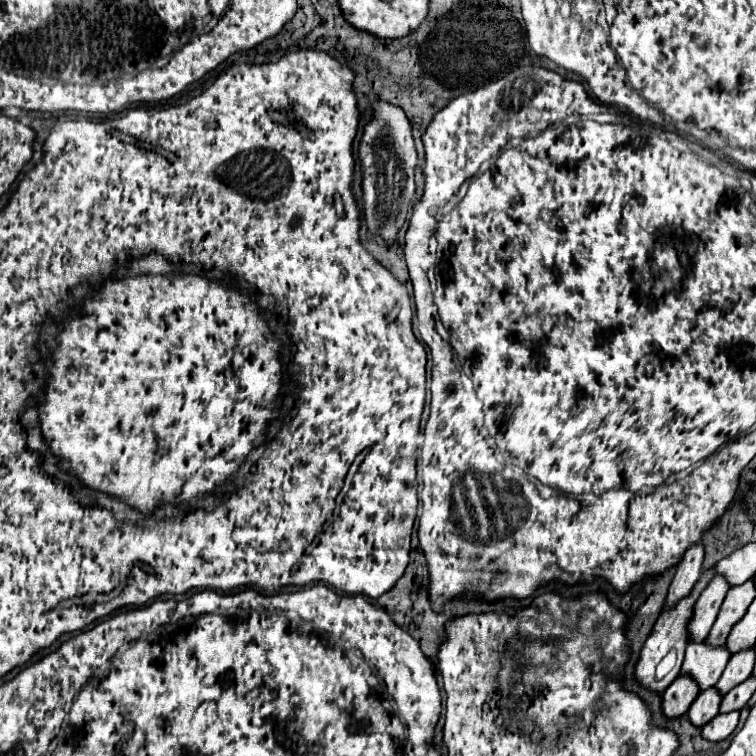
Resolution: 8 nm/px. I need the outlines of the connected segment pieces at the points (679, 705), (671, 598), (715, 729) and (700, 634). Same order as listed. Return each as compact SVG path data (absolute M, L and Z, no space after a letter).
M680 674L668 686L668 690L664 690L664 696L662 696L664 698L664 702L662 702L664 714L670 718L684 714L690 708L692 700L698 696L698 690L700 688L692 678L688 678L686 674Z
M696 542L692 544L692 548L688 548L678 564L676 576L672 580L672 586L668 590L668 598L666 598L666 606L676 604L680 598L688 596L692 586L696 584L696 580L700 578L700 568L702 568L702 560L704 560L704 544Z
M726 712L726 714L716 714L704 728L702 728L702 734L706 740L724 740L728 738L736 724L738 724L738 718L740 718L740 712Z
M716 576L708 584L708 588L700 594L700 598L696 602L694 616L688 624L692 642L704 640L708 636L708 632L712 630L712 624L720 612L720 604L724 602L724 596L728 594L728 590L730 590L728 580L724 580L724 576Z

